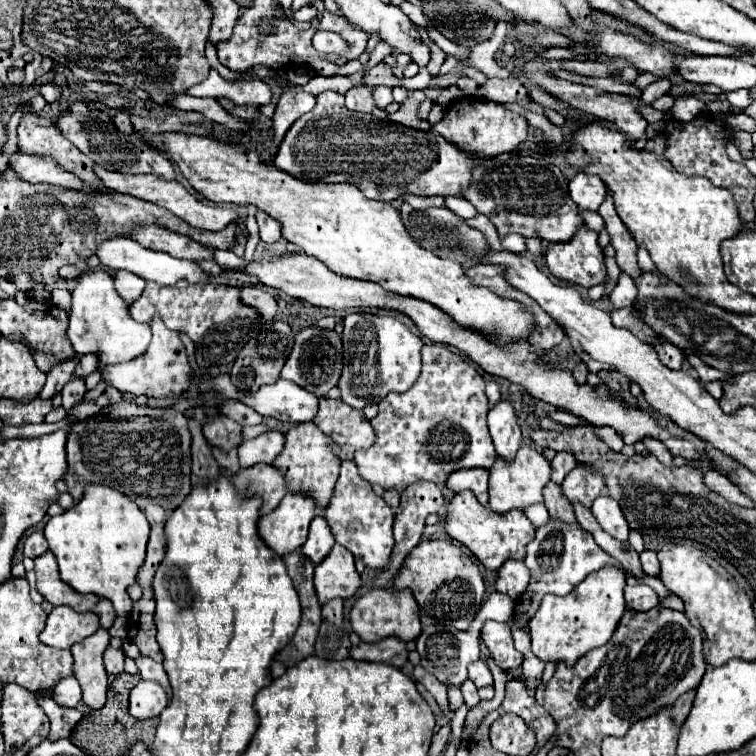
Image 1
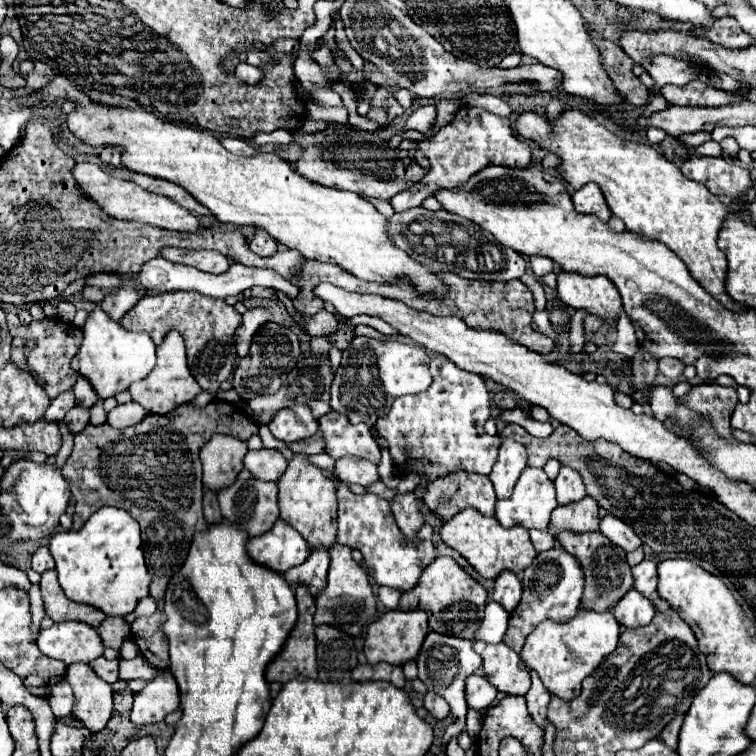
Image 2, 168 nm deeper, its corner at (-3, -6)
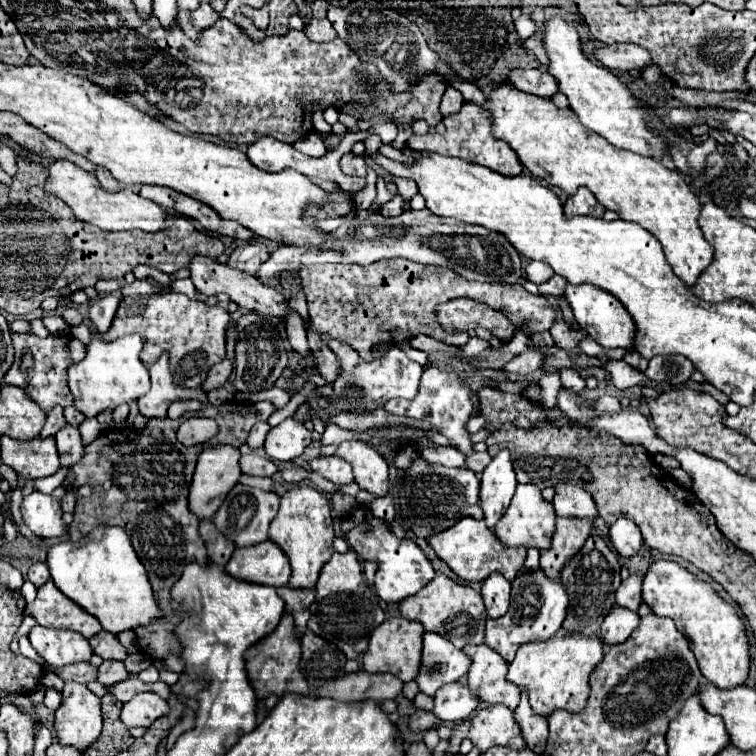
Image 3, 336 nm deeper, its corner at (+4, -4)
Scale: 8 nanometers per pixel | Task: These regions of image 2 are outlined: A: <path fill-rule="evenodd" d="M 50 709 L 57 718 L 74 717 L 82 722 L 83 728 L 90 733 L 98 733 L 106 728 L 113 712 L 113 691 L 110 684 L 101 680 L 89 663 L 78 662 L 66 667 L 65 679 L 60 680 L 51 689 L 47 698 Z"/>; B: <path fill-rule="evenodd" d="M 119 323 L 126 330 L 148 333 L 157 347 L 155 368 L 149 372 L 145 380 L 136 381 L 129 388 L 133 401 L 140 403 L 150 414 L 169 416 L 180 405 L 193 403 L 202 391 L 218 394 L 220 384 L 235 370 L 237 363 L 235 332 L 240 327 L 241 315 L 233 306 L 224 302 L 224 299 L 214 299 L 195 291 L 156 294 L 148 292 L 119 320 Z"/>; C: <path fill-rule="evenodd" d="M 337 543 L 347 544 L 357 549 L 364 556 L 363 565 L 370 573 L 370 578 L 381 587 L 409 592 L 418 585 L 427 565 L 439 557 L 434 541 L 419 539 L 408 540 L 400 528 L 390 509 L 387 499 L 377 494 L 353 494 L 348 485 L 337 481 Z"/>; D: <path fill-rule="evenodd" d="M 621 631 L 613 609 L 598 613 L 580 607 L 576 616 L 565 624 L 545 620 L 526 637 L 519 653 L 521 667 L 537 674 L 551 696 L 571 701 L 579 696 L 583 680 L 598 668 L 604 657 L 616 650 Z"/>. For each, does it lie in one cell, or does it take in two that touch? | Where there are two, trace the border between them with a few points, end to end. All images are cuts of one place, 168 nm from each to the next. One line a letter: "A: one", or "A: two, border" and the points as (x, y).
A: two, border (65, 678), (73, 695), (72, 716)
B: two, border (157, 347), (171, 330), (176, 330), (183, 338), (187, 368), (203, 390)
C: one
D: one

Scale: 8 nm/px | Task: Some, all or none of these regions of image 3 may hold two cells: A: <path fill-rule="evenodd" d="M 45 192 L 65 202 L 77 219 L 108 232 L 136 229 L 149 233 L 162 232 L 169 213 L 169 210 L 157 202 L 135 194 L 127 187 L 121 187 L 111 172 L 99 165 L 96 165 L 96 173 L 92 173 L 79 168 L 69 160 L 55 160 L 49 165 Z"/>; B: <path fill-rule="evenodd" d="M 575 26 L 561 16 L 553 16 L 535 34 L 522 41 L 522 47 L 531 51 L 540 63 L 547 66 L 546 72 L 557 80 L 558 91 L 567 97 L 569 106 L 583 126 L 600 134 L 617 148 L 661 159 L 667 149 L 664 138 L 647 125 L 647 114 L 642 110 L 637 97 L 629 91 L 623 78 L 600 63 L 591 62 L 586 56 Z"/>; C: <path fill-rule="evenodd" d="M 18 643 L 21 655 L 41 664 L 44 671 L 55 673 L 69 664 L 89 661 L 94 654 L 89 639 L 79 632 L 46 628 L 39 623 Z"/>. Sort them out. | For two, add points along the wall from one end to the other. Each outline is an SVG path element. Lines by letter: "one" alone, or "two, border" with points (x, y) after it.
A: two, border (94, 173), (93, 175), (104, 189), (122, 189)
B: two, border (535, 34), (538, 33), (542, 40), (541, 44), (548, 59), (547, 66)
C: two, border (28, 636), (30, 645), (43, 658), (47, 669)

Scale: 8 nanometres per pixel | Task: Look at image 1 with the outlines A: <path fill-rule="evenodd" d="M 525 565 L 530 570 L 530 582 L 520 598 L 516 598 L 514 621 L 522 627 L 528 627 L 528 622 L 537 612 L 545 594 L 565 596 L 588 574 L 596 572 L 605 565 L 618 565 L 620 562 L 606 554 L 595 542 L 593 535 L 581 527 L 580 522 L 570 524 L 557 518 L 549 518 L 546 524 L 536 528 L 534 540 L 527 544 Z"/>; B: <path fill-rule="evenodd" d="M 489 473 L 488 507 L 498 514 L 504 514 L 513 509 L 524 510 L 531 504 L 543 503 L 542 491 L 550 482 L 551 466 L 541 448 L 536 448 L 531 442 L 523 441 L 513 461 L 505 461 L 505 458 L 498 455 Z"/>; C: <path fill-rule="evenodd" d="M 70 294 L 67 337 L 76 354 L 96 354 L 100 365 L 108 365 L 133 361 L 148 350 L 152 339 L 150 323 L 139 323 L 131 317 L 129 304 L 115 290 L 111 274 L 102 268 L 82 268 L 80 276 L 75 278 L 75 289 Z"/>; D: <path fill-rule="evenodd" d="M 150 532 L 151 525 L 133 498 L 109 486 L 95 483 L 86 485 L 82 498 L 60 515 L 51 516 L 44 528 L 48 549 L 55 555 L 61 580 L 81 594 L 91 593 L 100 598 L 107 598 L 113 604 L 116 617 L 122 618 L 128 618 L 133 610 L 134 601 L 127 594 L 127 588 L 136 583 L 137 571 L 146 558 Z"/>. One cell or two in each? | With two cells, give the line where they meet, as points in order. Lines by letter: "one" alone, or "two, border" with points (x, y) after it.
A: one
B: one
C: one
D: one

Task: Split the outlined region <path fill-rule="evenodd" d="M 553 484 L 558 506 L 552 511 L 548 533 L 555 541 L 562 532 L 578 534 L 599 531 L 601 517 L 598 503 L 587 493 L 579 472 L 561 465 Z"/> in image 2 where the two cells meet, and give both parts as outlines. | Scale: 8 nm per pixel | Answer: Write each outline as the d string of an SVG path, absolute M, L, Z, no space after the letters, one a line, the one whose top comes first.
M566 465L559 467L559 474L553 484L560 506L580 501L588 494L579 472Z
M589 494L577 502L558 505L552 511L548 533L558 541L562 532L592 533L599 531L601 517L599 516L598 503Z

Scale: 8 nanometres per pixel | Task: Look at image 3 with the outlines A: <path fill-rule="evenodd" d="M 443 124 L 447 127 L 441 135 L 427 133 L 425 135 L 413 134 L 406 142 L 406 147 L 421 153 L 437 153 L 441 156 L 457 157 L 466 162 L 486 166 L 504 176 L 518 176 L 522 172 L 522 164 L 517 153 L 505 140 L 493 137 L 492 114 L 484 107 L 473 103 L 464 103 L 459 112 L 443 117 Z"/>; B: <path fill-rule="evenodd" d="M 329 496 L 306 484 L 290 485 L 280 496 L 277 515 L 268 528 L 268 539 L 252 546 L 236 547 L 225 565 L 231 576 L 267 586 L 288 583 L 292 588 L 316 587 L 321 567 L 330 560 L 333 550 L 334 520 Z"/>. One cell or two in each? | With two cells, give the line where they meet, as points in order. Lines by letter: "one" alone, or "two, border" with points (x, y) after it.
A: one
B: two, border (268, 539), (272, 539), (288, 558), (291, 570), (288, 583)

